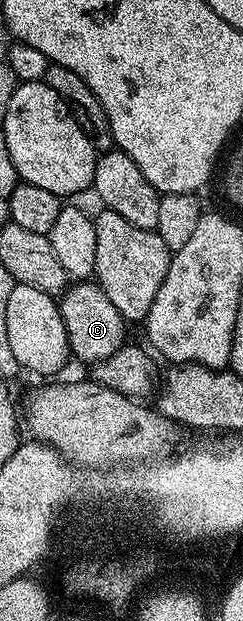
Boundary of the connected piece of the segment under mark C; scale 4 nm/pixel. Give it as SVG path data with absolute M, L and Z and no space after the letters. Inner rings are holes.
M74 282L69 285L58 300L58 309L64 318L64 330L68 334L71 357L83 360L86 366L98 364L115 354L127 343L127 321L123 320L120 310L108 302L108 294L97 282Z

